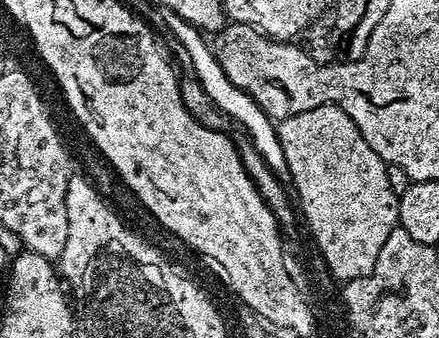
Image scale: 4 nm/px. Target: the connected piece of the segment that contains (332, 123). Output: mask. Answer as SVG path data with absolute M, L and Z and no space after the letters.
M332 103L279 120L276 135L280 138L282 153L286 153L286 165L292 174L291 186L296 187L295 198L300 198L299 210L302 215L304 210L308 227L316 238L315 250L325 259L337 280L357 279L371 273L374 261L378 261L378 252L382 250L382 245L386 245L386 237L390 237L400 222L400 200L394 189L390 189L390 181L386 181L388 164L378 157L378 153L374 153L374 149L370 149L354 121L350 121L342 108Z

